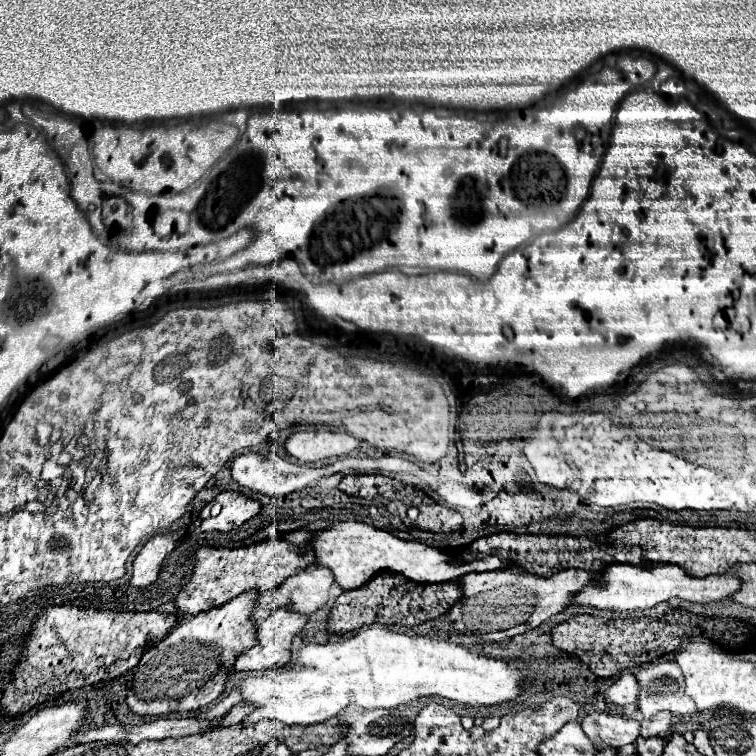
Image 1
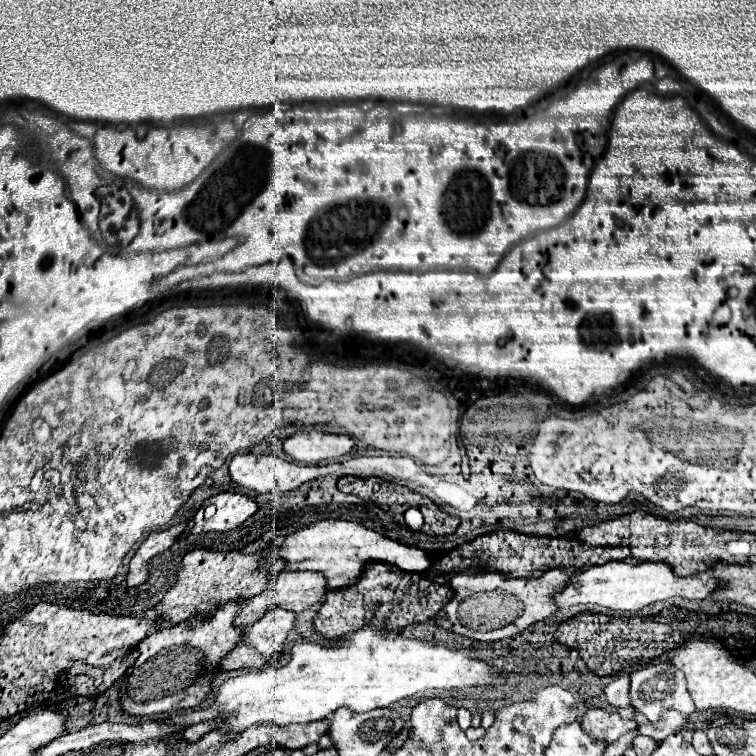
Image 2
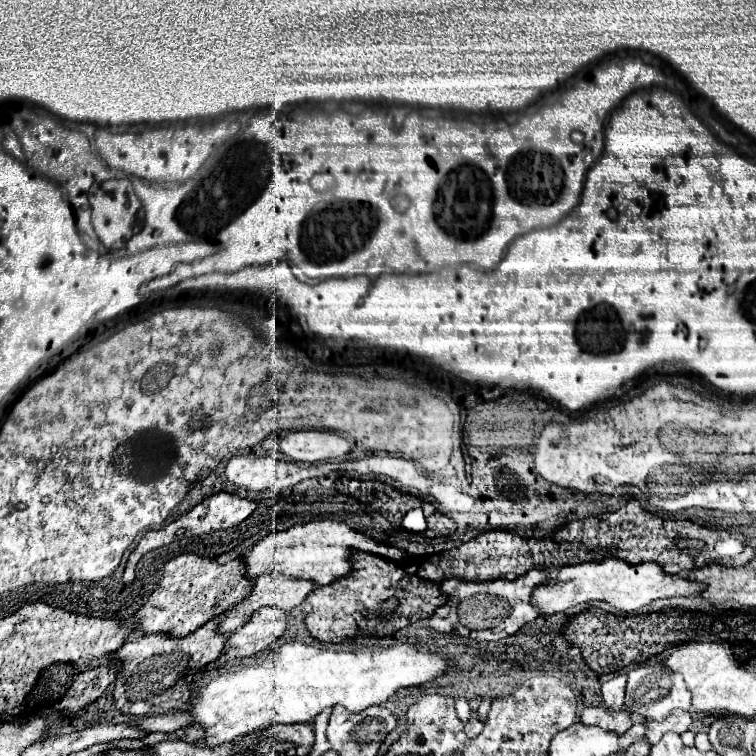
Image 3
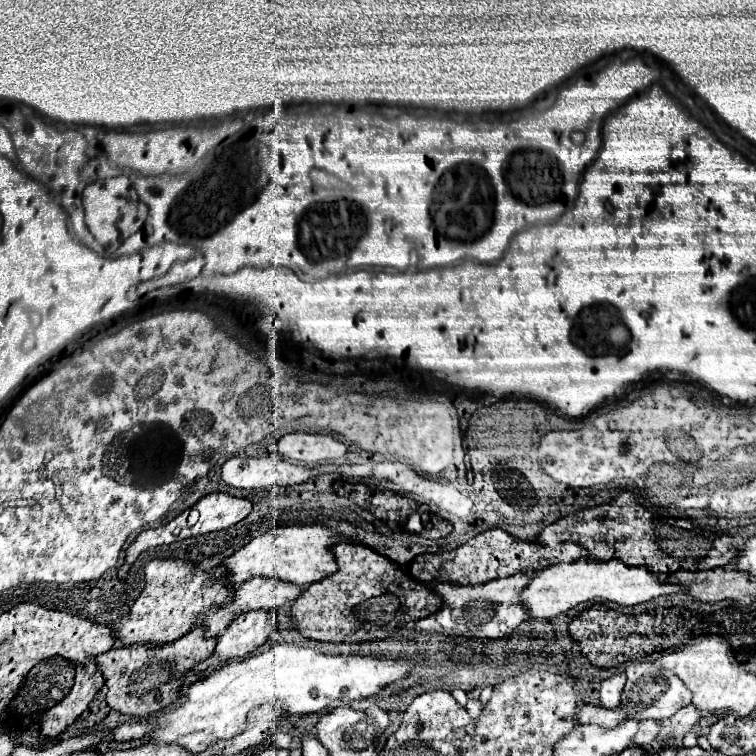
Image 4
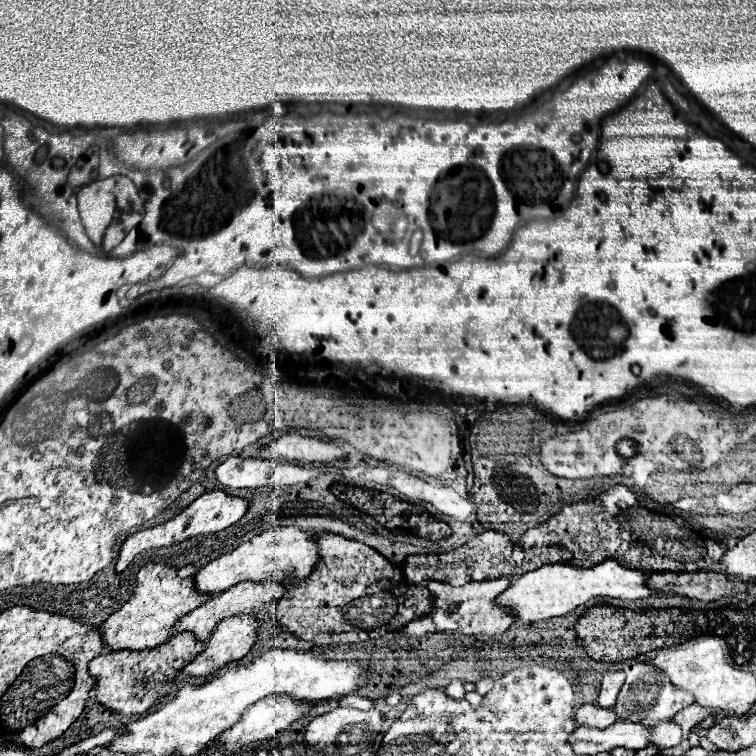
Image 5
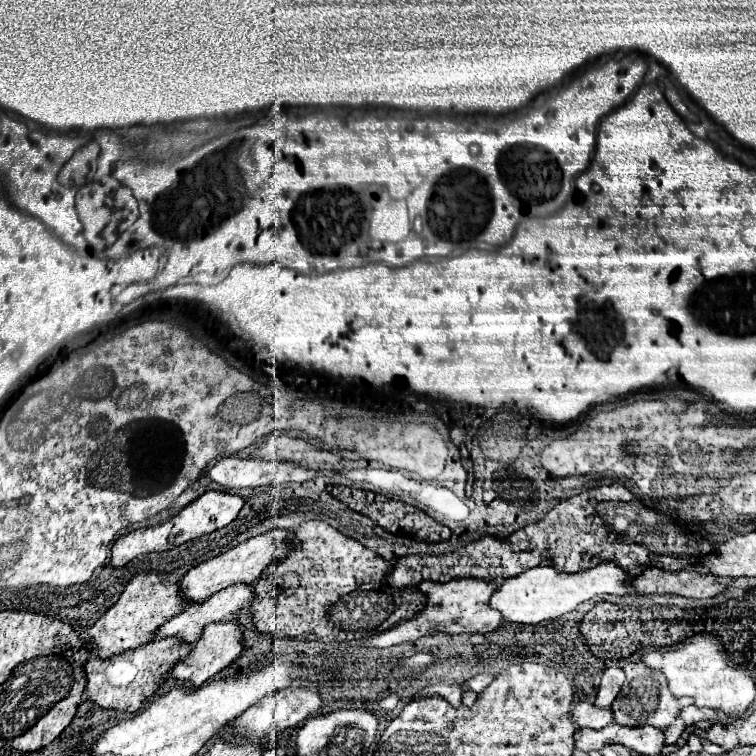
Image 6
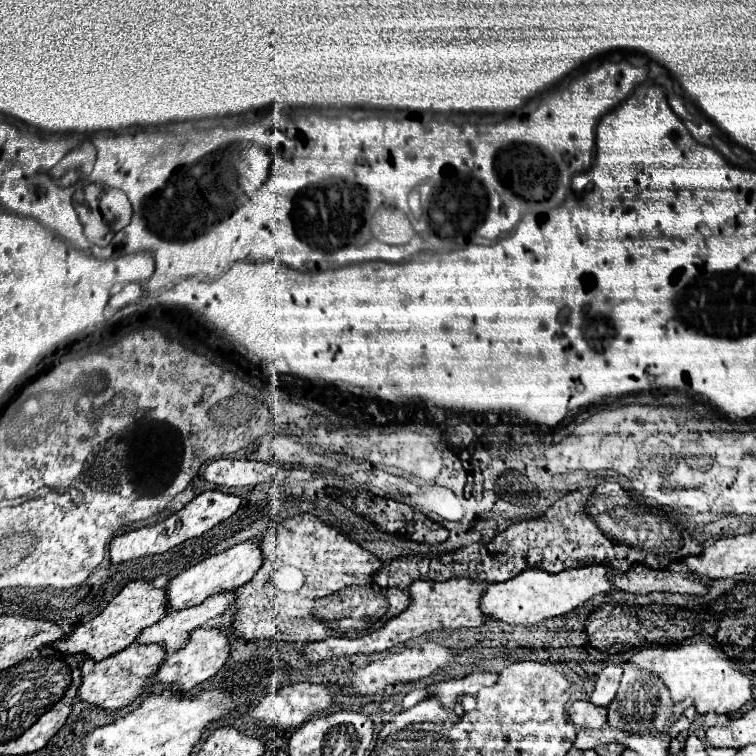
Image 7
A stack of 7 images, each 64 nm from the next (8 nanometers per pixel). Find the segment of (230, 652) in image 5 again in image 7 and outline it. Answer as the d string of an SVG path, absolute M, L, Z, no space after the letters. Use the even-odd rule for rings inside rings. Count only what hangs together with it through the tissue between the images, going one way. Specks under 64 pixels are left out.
M216 628L194 630L190 634L188 642L184 644L184 648L176 650L174 654L168 654L164 658L164 662L152 674L152 680L158 684L174 686L174 688L186 692L186 690L194 688L196 684L214 676L222 668L222 664L228 660L228 654L230 654L230 646L228 646L228 632L226 630L216 630Z

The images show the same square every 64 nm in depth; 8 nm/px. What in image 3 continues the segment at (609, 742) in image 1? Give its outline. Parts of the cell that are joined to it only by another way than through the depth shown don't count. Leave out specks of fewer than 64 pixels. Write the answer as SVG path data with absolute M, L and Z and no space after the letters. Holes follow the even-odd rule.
M588 706L582 710L580 714L580 722L582 724L592 724L604 730L614 730L614 732L626 732L632 726L632 718L628 712L612 712L606 708L598 708L598 706Z

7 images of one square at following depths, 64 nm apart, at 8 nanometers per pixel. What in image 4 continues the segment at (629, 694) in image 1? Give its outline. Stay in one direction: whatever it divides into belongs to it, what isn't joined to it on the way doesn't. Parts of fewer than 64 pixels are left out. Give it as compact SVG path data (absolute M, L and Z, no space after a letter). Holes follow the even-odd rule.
M614 674L606 680L602 680L602 686L600 686L600 704L604 708L616 708L620 704L620 692L624 688L624 682L626 682L626 674Z

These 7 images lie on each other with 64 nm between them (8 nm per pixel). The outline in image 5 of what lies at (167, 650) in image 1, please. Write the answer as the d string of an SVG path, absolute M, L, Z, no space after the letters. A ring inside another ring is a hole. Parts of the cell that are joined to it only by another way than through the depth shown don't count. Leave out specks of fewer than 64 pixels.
M182 632L158 644L156 648L148 648L140 652L132 652L132 650L104 652L88 664L88 672L96 680L92 694L102 706L114 712L142 716L142 712L152 708L162 696L166 696L172 690L174 676L180 672L182 664L188 664L196 654L202 652L202 648L204 648L202 642L192 640L188 632Z

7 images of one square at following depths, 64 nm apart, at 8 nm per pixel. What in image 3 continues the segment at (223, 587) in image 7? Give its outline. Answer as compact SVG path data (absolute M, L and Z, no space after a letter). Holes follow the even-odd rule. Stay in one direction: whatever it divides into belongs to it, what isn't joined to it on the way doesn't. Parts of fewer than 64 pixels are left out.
M308 522L302 526L292 526L288 530L272 532L266 538L258 540L244 556L244 568L248 580L260 576L260 574L270 574L270 572L280 572L284 576L296 578L296 580L310 580L314 584L330 584L330 580L336 580L340 576L346 576L350 572L348 566L348 548L364 550L370 554L378 554L384 558L390 558L394 562L408 562L408 554L400 552L398 548L380 544L368 536L364 536L358 530L348 528L346 524L338 522Z

